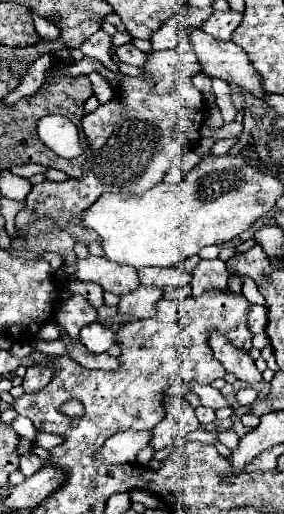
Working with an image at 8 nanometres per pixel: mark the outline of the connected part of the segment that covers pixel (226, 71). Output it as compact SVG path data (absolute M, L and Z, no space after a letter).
M191 29L189 35L199 63L209 77L219 77L227 83L233 83L257 99L265 97L267 91L261 83L261 77L241 47L237 47L233 41L219 41L201 29Z

